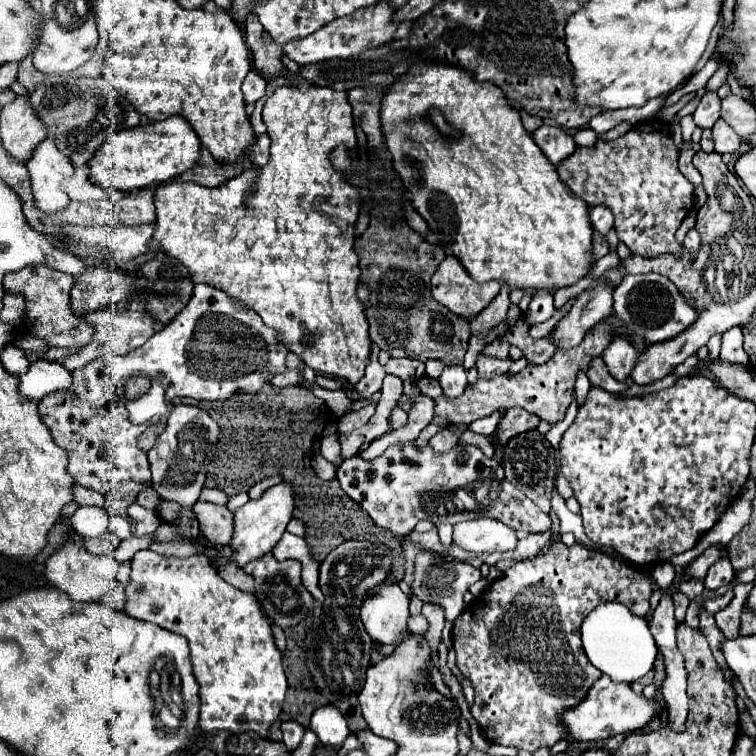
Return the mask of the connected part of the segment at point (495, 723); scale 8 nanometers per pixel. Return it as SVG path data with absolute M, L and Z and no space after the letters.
M555 541L549 553L537 557L535 561L517 563L495 579L465 609L467 615L459 615L453 623L457 667L475 687L471 713L481 725L485 737L493 743L515 745L531 753L537 747L555 745L559 739L565 739L567 733L557 723L557 715L577 705L587 695L591 685L601 677L601 671L589 663L581 647L579 629L583 619L597 605L607 601L623 603L635 615L645 619L651 609L651 593L653 581L639 569L633 569L597 549L589 549L583 543L567 547L561 541Z

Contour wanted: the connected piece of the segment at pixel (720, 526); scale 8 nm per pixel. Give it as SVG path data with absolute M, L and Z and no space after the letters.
M737 499L735 503L729 505L729 509L723 513L723 517L715 523L693 549L673 556L669 562L673 566L686 567L711 545L721 545L725 548L727 543L743 529L743 525L749 521L749 513L751 513L751 503Z

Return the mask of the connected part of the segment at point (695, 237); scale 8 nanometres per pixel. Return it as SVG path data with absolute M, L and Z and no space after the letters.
M693 227L693 229L689 229L689 233L685 235L685 241L683 241L683 247L685 249L689 249L693 255L697 253L697 249L699 249L699 245L701 245L701 239L699 239L699 233L697 233L697 229Z

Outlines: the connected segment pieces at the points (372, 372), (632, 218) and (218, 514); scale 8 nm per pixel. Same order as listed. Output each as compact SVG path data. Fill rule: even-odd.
M371 343L371 357L369 357L369 363L367 363L367 369L365 369L365 375L363 379L357 383L357 391L361 393L361 397L369 399L375 391L381 389L383 385L383 379L385 379L385 369L383 365L379 363L379 347L375 343Z
M649 119L635 125L629 133L615 141L599 139L593 147L577 147L569 159L563 159L557 165L557 173L561 181L581 199L589 203L589 207L605 205L613 211L615 217L615 231L617 237L637 255L643 257L657 257L661 253L681 253L681 245L675 241L675 231L679 229L681 221L693 211L695 195L691 183L681 175L677 169L679 151L671 139L671 127L665 121Z
M197 501L193 505L199 527L211 545L229 545L233 537L233 511L227 505Z

